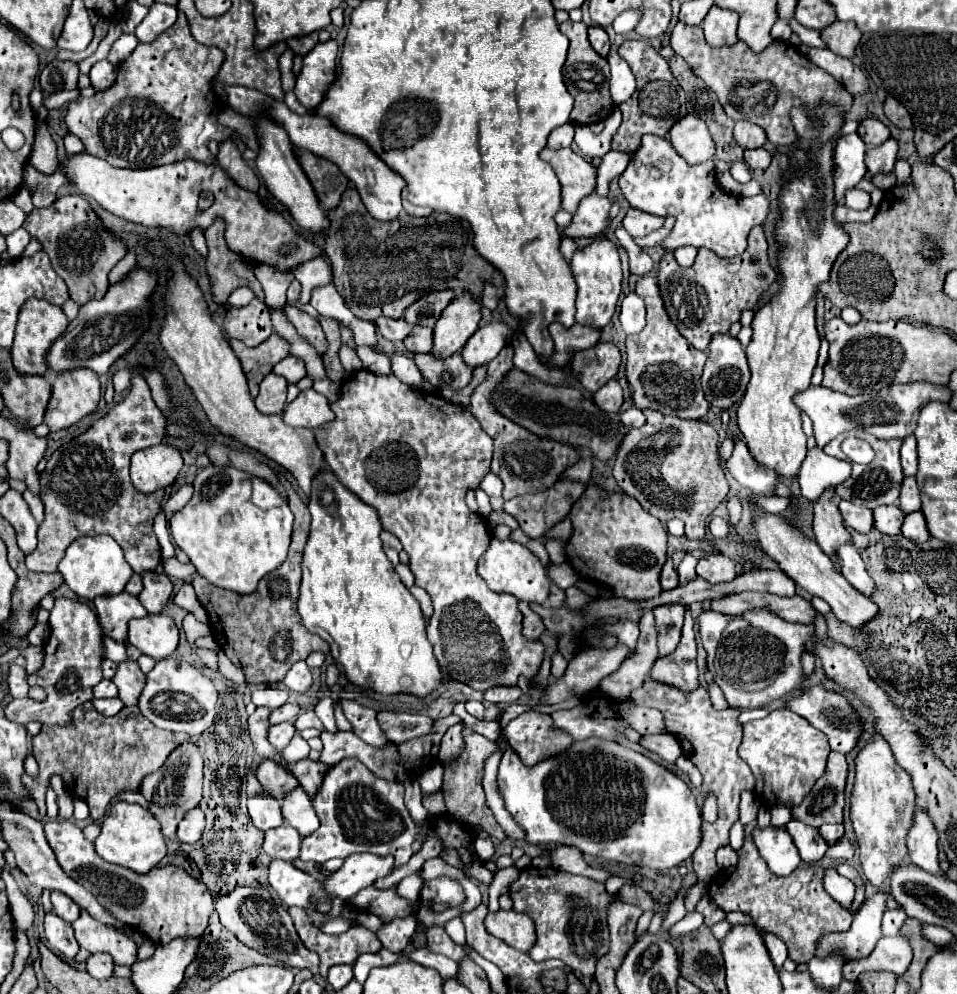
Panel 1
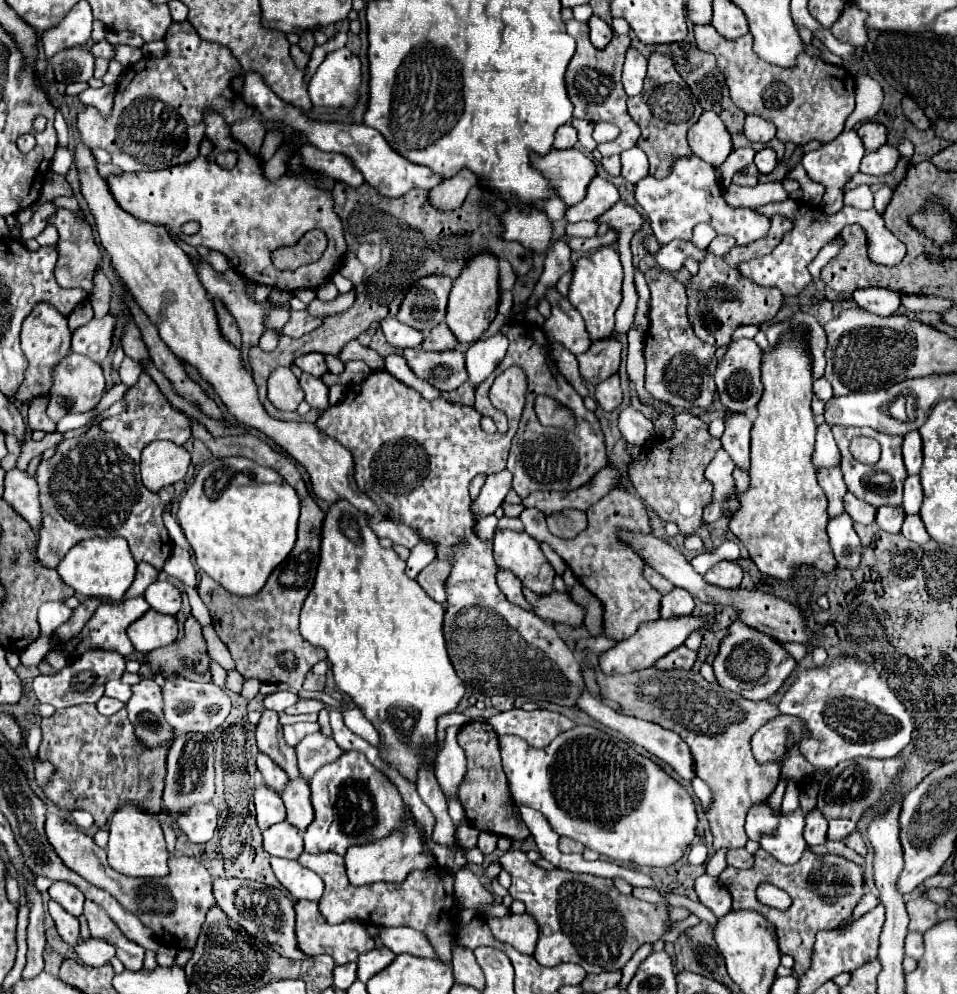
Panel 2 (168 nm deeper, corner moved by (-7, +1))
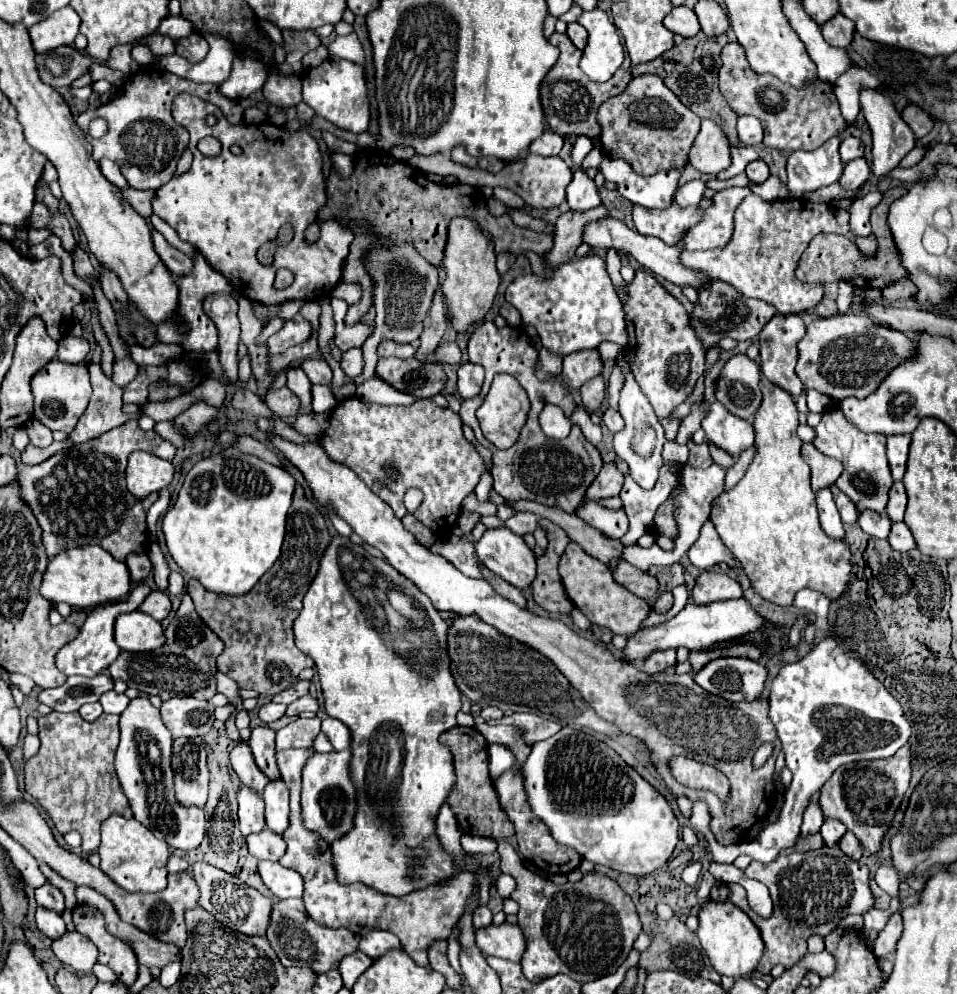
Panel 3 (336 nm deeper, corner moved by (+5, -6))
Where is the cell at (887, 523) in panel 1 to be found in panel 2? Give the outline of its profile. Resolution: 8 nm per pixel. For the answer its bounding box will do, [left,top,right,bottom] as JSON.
[876,507,906,533]

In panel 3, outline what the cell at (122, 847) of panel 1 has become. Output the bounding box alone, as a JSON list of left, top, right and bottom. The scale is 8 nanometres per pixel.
[98,816,170,892]

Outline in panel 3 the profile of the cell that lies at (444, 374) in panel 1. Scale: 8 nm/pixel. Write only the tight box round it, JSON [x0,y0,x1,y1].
[376,358,446,398]

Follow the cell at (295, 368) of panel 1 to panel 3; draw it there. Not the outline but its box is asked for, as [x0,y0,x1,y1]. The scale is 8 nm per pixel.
[302,360,332,384]

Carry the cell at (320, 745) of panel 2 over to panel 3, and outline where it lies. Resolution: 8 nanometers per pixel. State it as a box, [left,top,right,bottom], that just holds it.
[276,748,494,966]

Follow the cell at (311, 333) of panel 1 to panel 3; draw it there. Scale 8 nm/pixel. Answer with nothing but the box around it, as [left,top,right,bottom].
[266,314,312,354]

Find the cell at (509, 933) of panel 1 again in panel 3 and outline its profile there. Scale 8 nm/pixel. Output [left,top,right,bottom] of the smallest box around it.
[476,922,526,962]

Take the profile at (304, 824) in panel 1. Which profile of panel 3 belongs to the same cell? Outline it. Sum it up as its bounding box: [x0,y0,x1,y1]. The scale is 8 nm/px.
[264,778,290,834]

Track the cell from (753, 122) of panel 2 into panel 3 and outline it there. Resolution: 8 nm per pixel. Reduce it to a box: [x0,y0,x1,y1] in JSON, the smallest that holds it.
[738,116,762,146]

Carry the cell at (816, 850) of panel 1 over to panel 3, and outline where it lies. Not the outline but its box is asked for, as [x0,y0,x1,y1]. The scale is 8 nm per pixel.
[802,802,824,834]

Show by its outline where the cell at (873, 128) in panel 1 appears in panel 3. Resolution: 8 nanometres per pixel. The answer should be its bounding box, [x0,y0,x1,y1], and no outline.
[840,136,864,162]

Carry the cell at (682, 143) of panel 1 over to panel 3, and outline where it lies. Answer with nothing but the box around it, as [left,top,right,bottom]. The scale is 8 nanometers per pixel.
[688,120,732,176]

